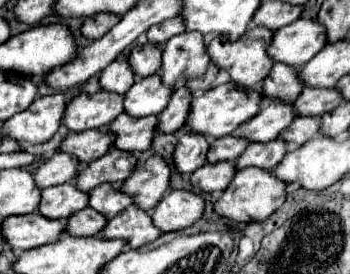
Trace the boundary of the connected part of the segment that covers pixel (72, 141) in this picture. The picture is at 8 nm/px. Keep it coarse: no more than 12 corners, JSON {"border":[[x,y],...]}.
{"border":[[102,129],[68,133],[60,149],[82,165],[112,149]]}

